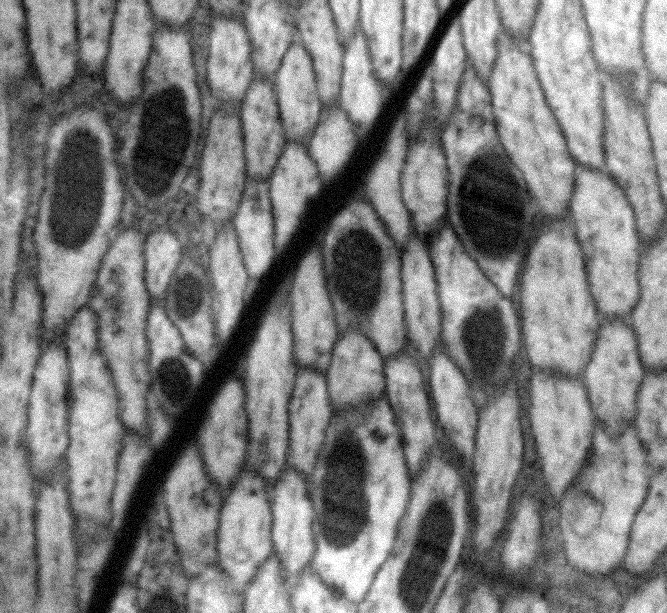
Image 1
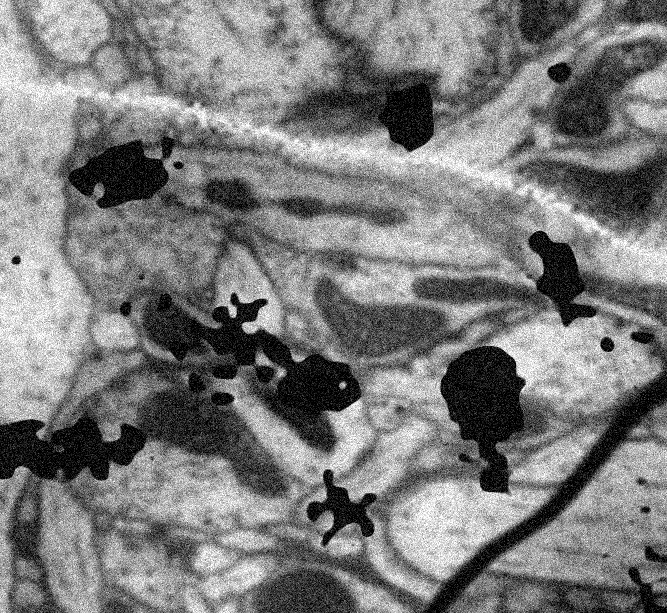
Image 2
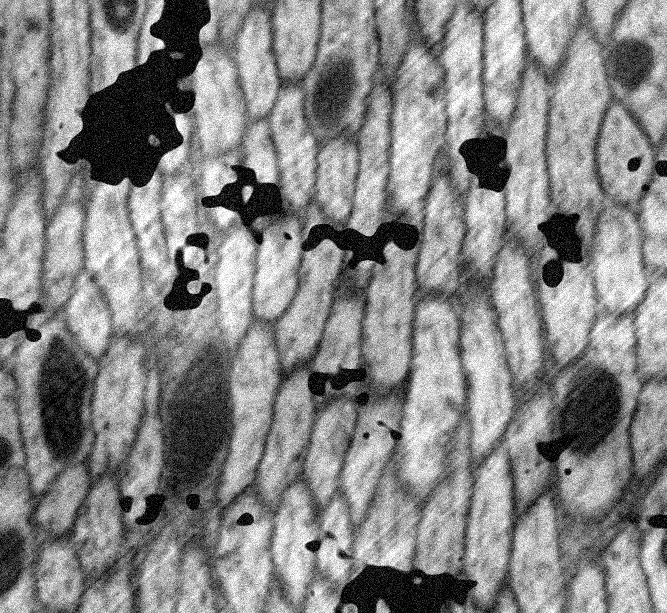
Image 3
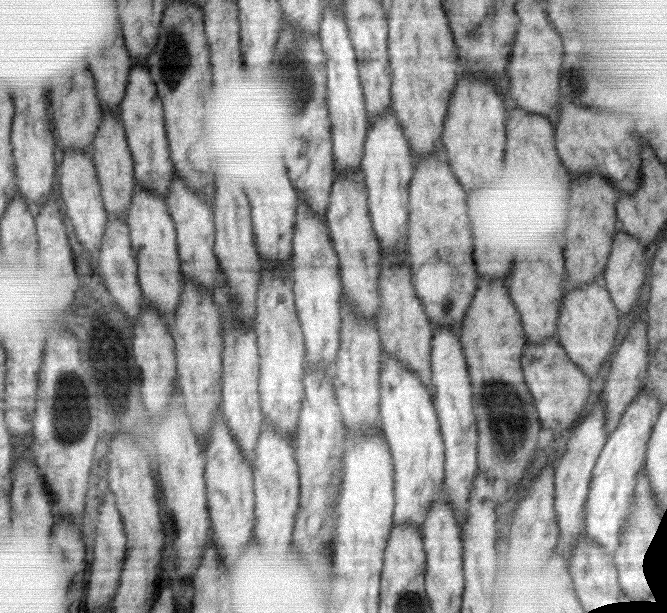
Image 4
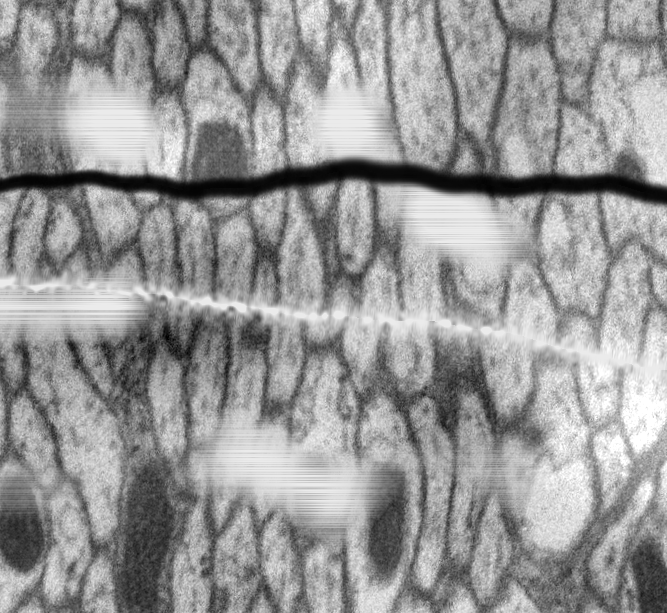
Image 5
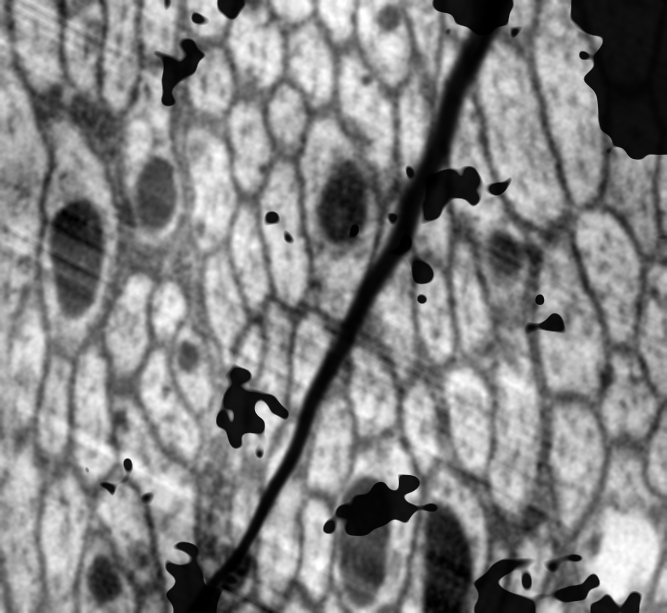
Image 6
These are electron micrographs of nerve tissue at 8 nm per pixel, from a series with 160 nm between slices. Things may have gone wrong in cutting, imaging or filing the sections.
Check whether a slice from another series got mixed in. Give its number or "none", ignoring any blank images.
2

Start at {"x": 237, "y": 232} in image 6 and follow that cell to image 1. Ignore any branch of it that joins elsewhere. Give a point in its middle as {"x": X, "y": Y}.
{"x": 255, "y": 224}

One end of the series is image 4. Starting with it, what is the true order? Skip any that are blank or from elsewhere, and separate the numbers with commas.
4, 3, 5, 6, 1

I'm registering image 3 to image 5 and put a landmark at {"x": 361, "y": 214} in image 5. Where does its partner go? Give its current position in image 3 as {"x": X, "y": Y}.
{"x": 465, "y": 190}

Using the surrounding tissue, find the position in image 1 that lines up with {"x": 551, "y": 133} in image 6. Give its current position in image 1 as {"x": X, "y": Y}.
{"x": 540, "y": 61}

